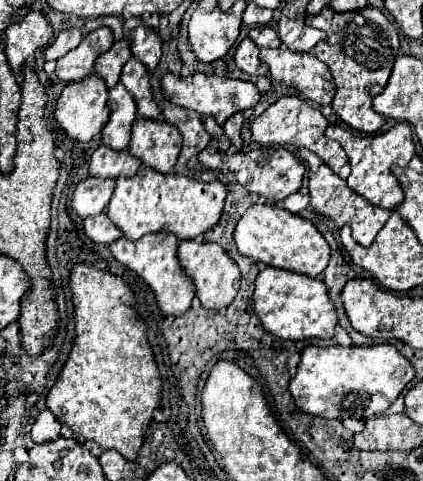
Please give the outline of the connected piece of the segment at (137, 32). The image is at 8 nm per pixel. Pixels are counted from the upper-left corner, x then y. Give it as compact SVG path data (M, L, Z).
M125 19L123 29L133 57L153 71L161 59L161 37L157 31L147 29L141 19Z

